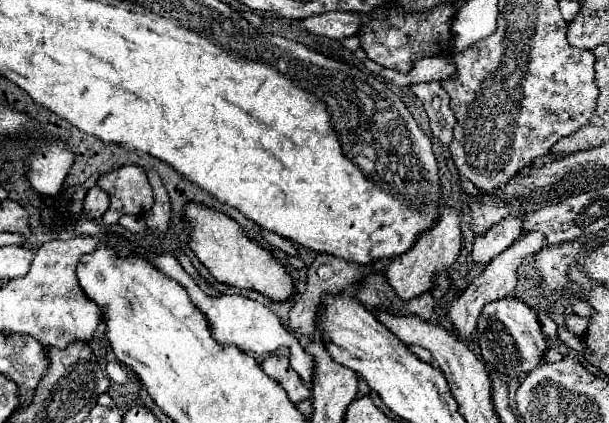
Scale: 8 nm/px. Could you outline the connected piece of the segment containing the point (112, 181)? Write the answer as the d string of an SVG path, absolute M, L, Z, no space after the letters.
M134 165L118 167L100 177L98 187L110 193L110 207L104 215L106 225L116 225L122 215L144 215L154 203L146 173Z

